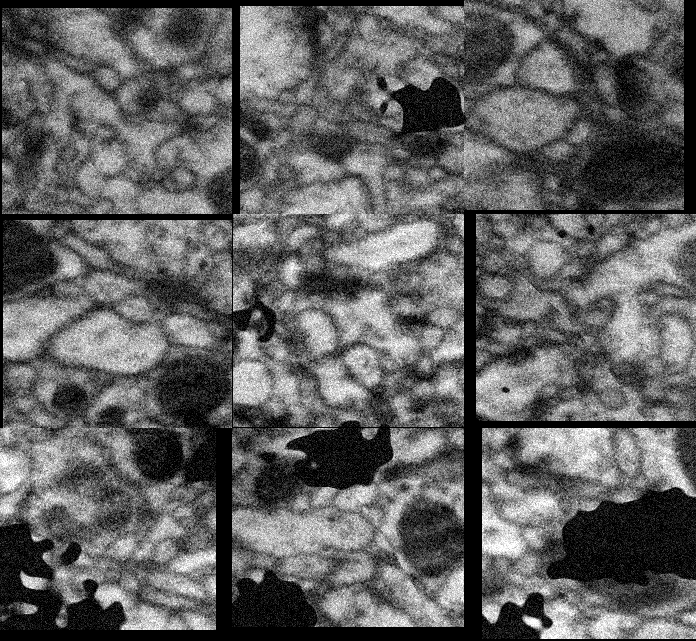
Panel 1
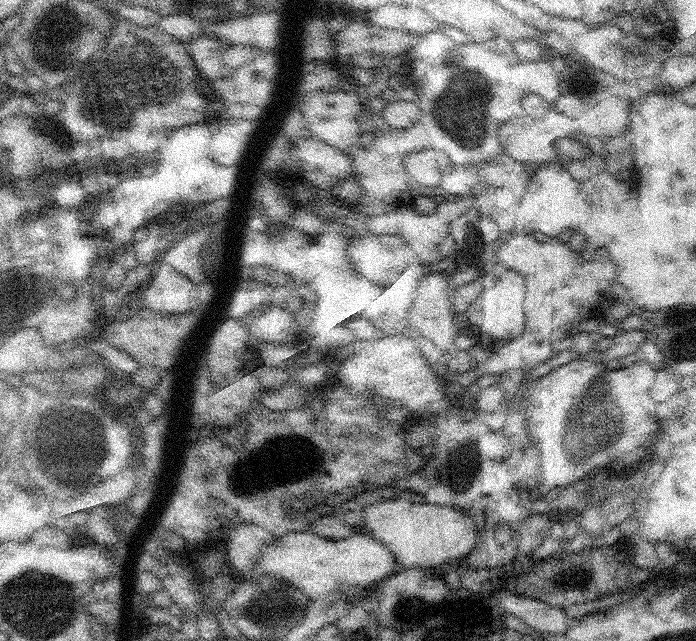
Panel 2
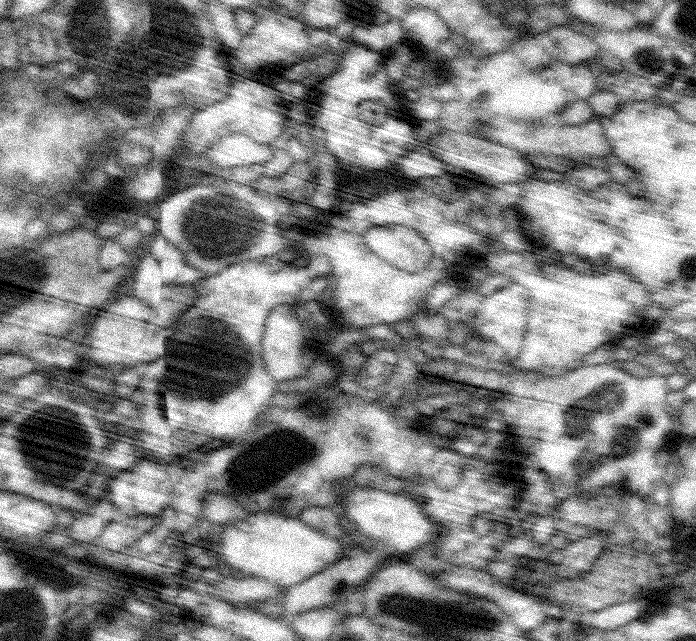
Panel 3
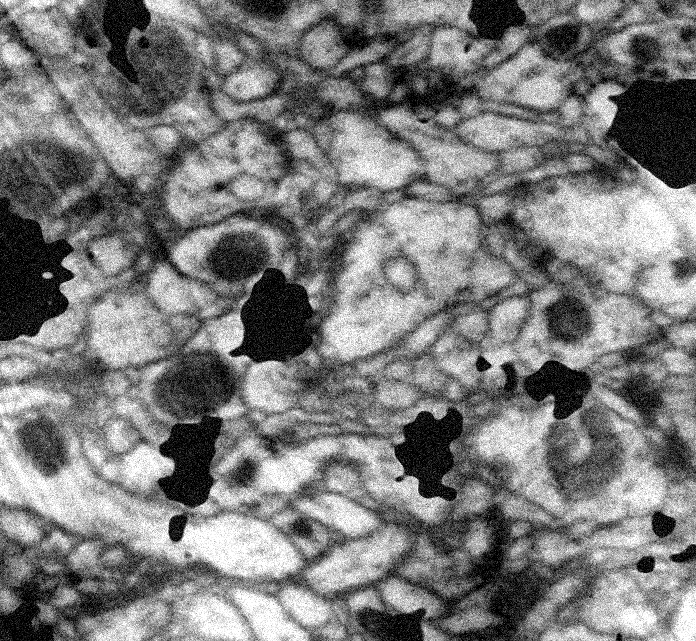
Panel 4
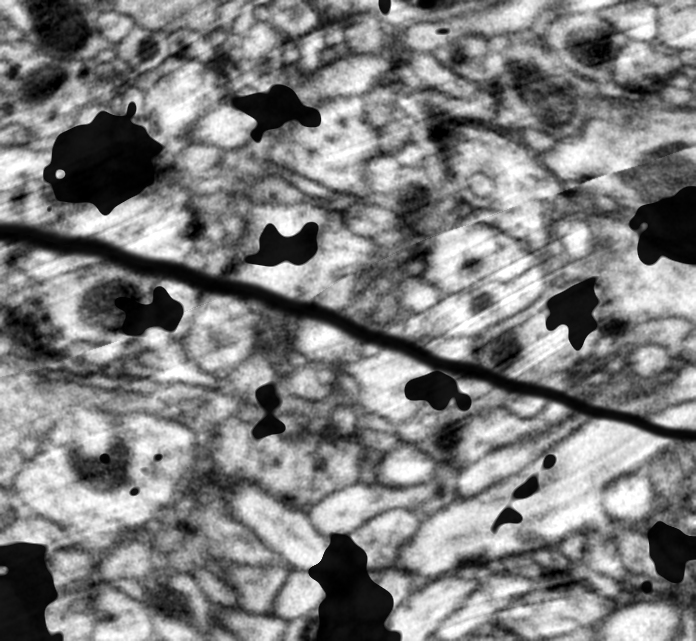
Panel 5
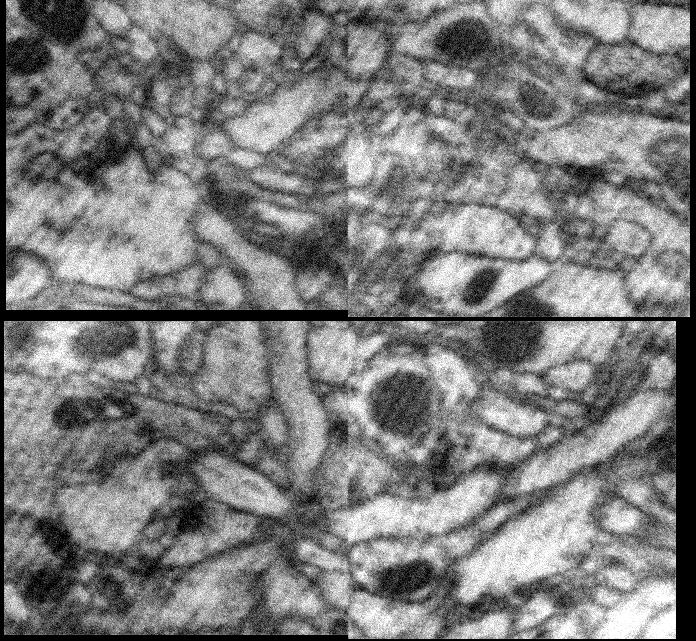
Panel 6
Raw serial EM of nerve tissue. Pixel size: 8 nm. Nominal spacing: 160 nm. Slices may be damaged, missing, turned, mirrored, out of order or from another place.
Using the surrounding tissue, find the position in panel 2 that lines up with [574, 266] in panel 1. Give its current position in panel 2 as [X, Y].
[350, 259]

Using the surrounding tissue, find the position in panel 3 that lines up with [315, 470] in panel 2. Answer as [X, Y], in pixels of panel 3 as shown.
[322, 460]

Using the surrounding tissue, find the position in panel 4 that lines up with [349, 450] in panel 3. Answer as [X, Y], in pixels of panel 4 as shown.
[330, 465]

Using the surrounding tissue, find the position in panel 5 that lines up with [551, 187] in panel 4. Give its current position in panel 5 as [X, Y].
[139, 201]

